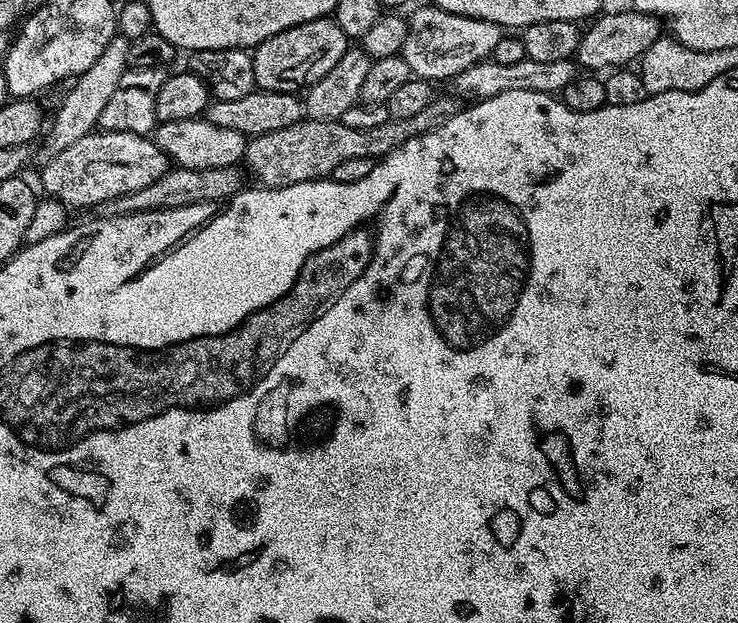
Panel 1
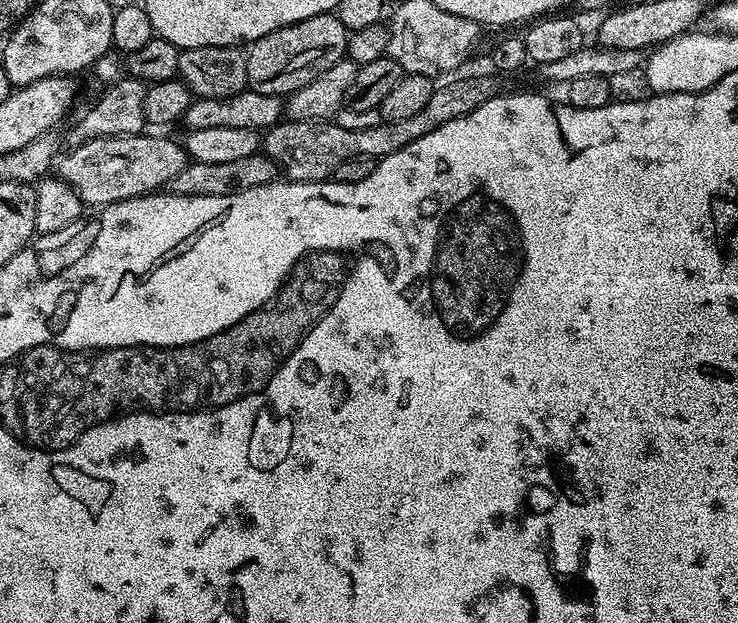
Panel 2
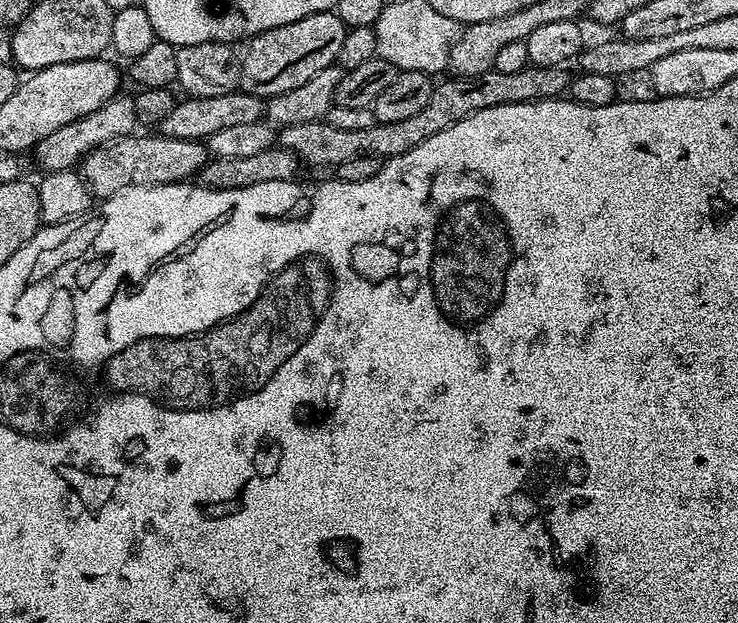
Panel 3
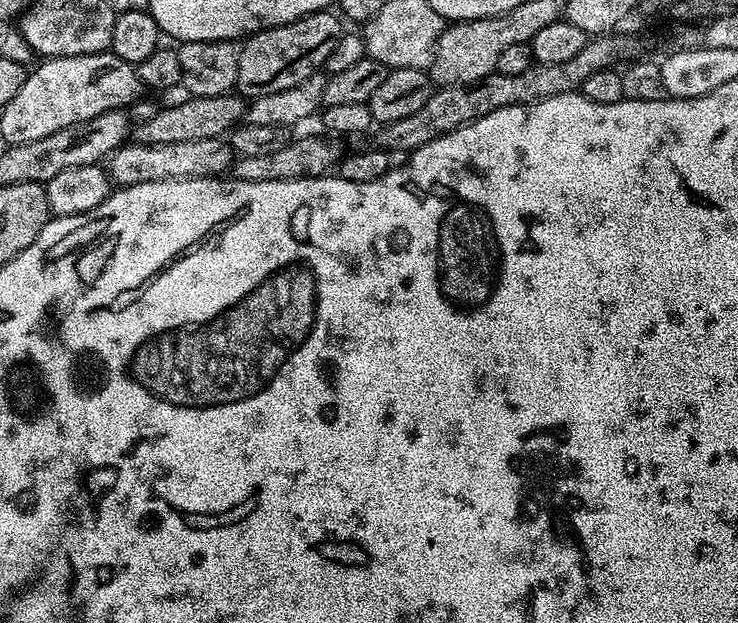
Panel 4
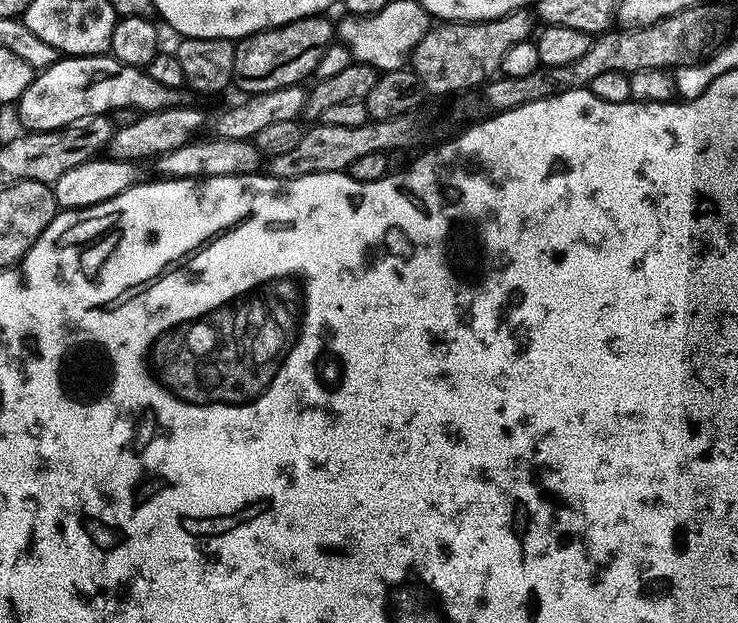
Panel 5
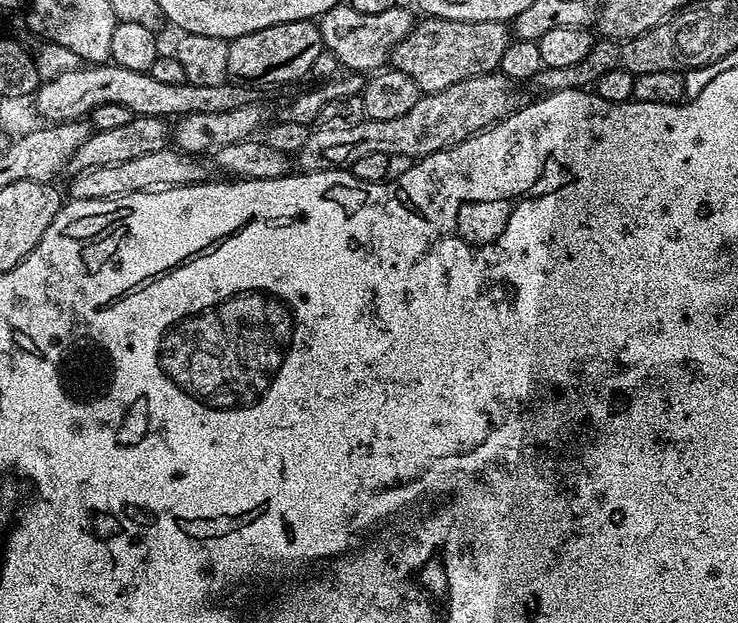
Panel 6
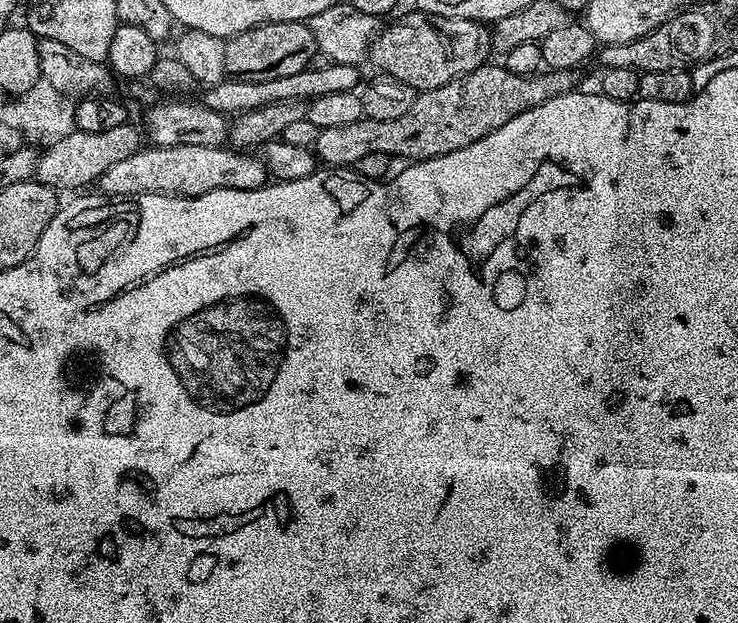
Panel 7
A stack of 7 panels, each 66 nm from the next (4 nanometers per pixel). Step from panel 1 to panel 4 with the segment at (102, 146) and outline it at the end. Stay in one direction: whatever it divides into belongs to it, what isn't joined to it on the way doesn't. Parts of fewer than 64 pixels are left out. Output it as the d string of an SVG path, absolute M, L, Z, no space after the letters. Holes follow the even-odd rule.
M202 138L198 142L173 142L167 146L150 146L125 142L107 157L106 171L113 185L129 188L142 182L163 180L193 180L194 178L220 178L234 163L232 147L223 139Z

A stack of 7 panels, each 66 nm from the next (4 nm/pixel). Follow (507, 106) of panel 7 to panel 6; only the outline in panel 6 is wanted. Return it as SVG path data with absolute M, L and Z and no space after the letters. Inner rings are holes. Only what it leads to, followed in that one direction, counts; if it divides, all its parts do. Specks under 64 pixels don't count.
M497 70L454 82L454 86L446 86L446 90L421 95L414 107L402 114L402 118L365 118L354 126L320 124L309 131L302 150L295 153L295 167L300 172L325 172L335 168L348 170L366 154L419 158L453 148L466 142L466 138L488 131L499 120L513 116L524 107L526 97L516 88L519 88L517 81L506 78Z

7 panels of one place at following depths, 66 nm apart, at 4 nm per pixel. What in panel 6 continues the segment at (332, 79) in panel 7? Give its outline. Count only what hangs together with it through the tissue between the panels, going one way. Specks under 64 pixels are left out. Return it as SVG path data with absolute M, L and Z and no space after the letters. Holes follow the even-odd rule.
M105 62L81 66L66 74L58 74L58 78L53 80L45 80L36 89L34 97L36 108L45 121L63 122L87 117L98 106L106 106L106 102L130 106L133 116L179 118L186 114L222 114L222 110L238 110L238 106L260 100L260 92L259 87L239 82L225 82L218 86L157 82L151 72L126 70L117 64Z

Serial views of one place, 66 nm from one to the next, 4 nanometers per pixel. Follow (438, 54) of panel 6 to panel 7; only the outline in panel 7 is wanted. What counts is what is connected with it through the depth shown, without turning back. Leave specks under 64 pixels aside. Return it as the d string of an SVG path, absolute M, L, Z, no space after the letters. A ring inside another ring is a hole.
M412 10L401 20L393 19L392 25L381 27L370 45L370 64L383 75L398 78L417 93L429 92L438 86L446 86L470 70L478 70L489 63L488 52L493 51L491 31L481 21L454 18L453 16L429 16Z

